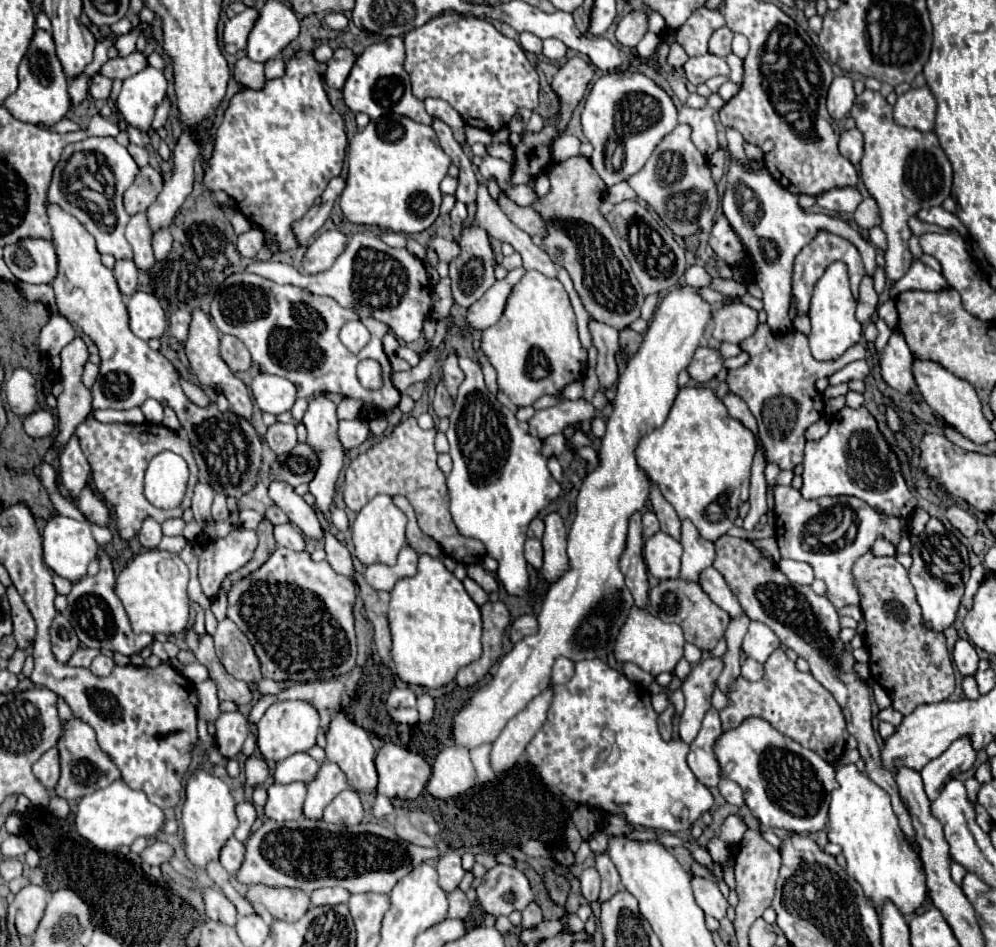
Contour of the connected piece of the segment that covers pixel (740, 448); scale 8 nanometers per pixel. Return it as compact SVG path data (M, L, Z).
M701 386L681 388L663 426L655 428L645 438L641 438L637 446L637 462L641 470L647 474L649 482L659 486L663 498L679 514L679 520L691 520L699 534L711 542L717 542L721 536L727 534L727 530L739 516L739 506L749 498L749 470L753 454L753 434L745 426L741 426L741 422L727 414L725 404L715 398L713 390Z

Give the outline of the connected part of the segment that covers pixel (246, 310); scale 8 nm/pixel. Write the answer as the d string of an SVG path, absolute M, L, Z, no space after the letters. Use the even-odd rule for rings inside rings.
M251 272L231 274L219 286L219 290L211 302L211 318L221 334L237 336L247 346L247 350L253 356L253 368L257 368L259 372L267 372L267 374L275 374L275 376L291 380L297 386L297 396L301 396L301 398L311 398L315 394L329 394L329 392L343 394L345 398L357 398L363 402L361 418L367 422L375 420L379 416L387 416L395 406L399 406L401 392L391 382L391 364L387 360L387 354L383 352L383 336L389 332L389 326L385 322L379 322L375 318L361 318L355 310L339 306L333 298L317 296L317 294L311 294L297 286L281 286L281 284L275 284L267 278L251 274ZM349 320L361 320L367 326L367 330L371 332L369 344L357 354L349 352L343 346L343 342L339 340L339 330ZM365 358L375 358L383 366L383 388L381 390L367 390L357 382L355 366L359 360L365 360Z

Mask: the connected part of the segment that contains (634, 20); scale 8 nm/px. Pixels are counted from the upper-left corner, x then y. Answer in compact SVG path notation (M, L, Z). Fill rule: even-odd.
M635 10L631 14L627 14L615 30L615 38L619 44L633 48L637 46L637 42L643 38L643 34L647 32L647 14L641 10Z

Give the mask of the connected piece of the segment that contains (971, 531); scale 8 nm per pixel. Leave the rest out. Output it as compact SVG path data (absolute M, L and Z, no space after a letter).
M949 506L949 508L945 510L945 518L947 518L963 536L967 536L967 538L973 538L973 536L975 536L975 532L977 532L977 520L975 520L969 512L961 510L959 506Z

